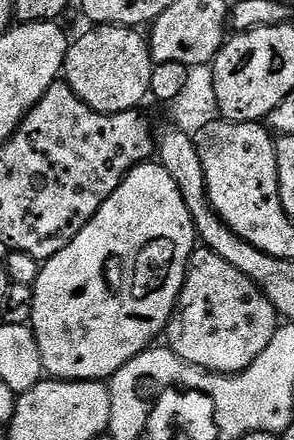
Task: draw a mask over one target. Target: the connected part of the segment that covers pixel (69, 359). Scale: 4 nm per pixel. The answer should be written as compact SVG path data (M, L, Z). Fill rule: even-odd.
M155 160L143 162L140 166L133 167L123 177L121 184L113 192L113 196L109 196L109 200L105 200L105 204L101 204L101 208L97 208L97 212L91 217L89 224L85 224L85 228L81 228L81 232L77 232L77 236L73 236L73 240L68 246L61 248L61 252L57 252L57 256L53 256L47 262L42 263L33 287L35 299L31 302L29 325L35 331L37 344L40 345L44 371L52 379L69 382L109 380L125 363L136 358L143 350L148 349L154 343L151 341L158 334L160 337L166 331L171 313L174 312L176 304L179 303L179 293L185 284L191 253L197 248L197 235L191 219L191 212L192 207L187 199L181 196L173 176L169 176L167 169Z

